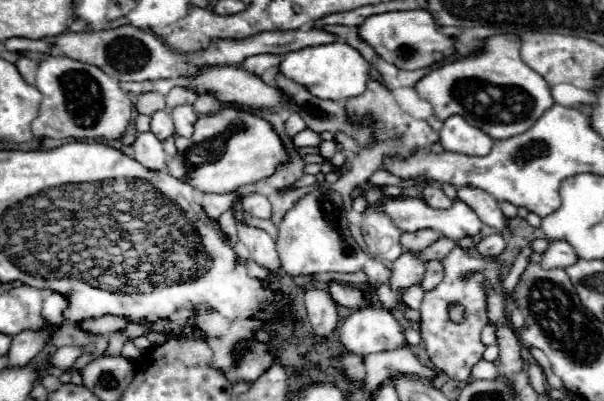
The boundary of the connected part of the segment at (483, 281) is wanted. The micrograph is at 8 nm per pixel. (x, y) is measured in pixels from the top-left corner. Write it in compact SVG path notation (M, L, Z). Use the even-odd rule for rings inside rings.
M456 246L442 260L442 266L444 266L444 280L434 290L424 292L424 300L422 300L422 306L420 306L420 336L422 336L424 350L430 356L430 360L434 362L434 366L438 370L442 370L448 378L464 382L464 380L470 378L472 366L482 358L482 354L486 350L486 346L480 340L480 332L488 324L488 292L486 292L486 288L498 288L500 286L502 262L498 262L498 260L486 260L486 258L472 258L460 246ZM464 274L470 274L470 278L464 280ZM452 304L462 304L464 306L464 320L462 322L454 322L448 316Z

